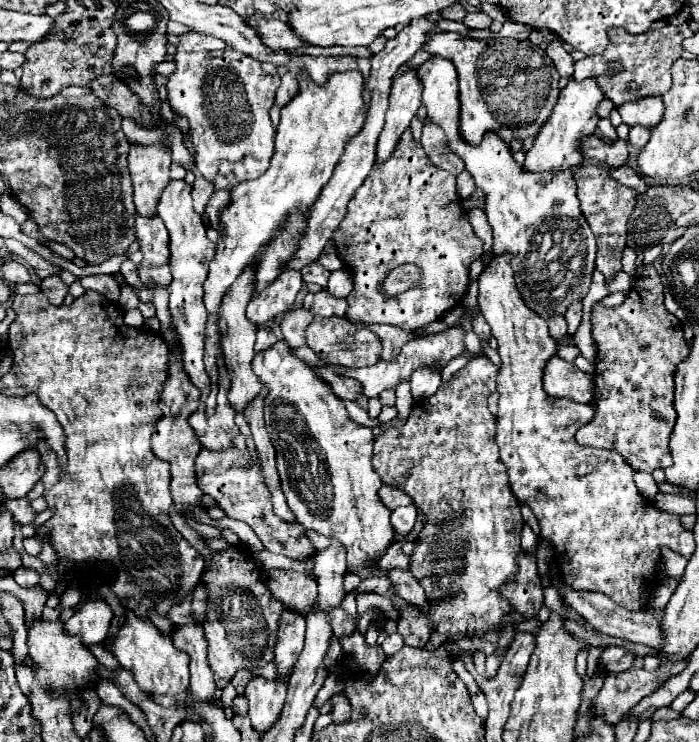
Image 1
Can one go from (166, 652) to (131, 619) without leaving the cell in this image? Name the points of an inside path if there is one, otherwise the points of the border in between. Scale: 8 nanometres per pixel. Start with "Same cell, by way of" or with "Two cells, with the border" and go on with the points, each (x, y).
Same cell, by way of (151, 636)

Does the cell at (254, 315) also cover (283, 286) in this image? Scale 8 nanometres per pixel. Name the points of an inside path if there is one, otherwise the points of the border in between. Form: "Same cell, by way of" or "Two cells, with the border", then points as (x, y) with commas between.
Same cell, by way of (256, 317), (275, 307)

